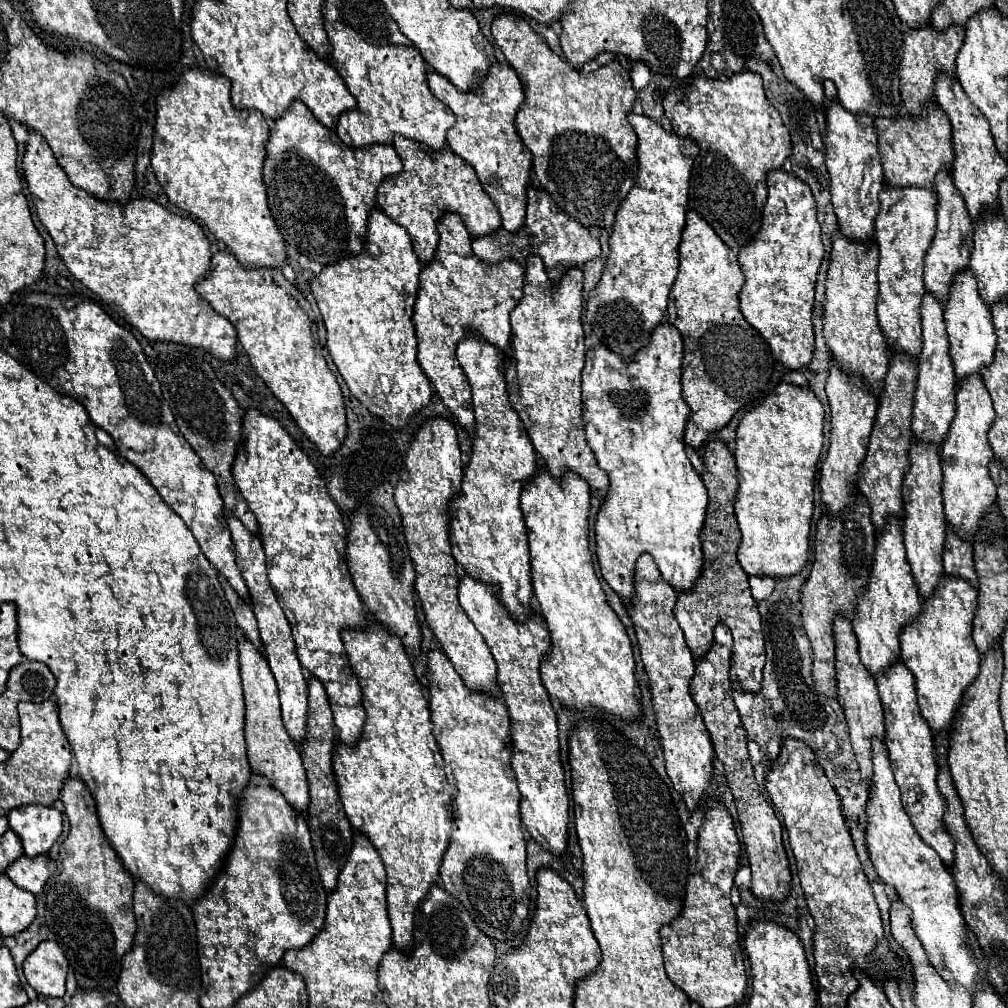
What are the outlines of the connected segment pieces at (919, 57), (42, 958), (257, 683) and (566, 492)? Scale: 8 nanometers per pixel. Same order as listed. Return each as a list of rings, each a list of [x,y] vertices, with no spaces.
[[[930,24],[928,28],[908,28],[904,32],[904,48],[900,60],[900,94],[908,114],[920,116],[922,110],[920,104],[934,100],[934,78],[940,70],[956,78],[956,54],[962,42],[964,42],[964,28],[960,24],[952,24],[944,32],[936,32]]]
[[[44,940],[30,956],[24,960],[24,974],[28,984],[44,994],[62,998],[66,992],[66,972],[68,962],[56,942]]]
[[[248,640],[238,644],[238,662],[240,662],[244,700],[246,700],[244,732],[246,732],[246,746],[248,746],[248,762],[254,768],[254,772],[268,776],[274,788],[278,788],[286,796],[286,800],[294,806],[296,812],[302,812],[308,808],[306,772],[304,772],[298,748],[282,724],[278,686],[274,682],[274,676],[268,668],[266,658],[258,652],[258,648],[248,644]]]
[[[538,468],[536,474],[532,476],[534,480],[528,480],[524,484],[524,490],[522,490],[522,498],[520,498],[520,506],[522,506],[522,514],[524,514],[524,520],[526,520],[526,528],[528,528],[528,544],[530,544],[530,566],[532,566],[532,586],[534,586],[534,594],[536,594],[536,600],[540,604],[540,614],[544,616],[546,624],[548,624],[548,630],[550,630],[550,642],[552,642],[552,648],[550,648],[550,654],[544,656],[542,664],[540,664],[540,674],[542,674],[542,682],[548,690],[550,696],[554,696],[562,706],[566,708],[578,708],[578,710],[584,710],[586,706],[596,706],[600,710],[604,708],[610,708],[612,714],[616,716],[622,716],[624,720],[636,720],[638,714],[640,714],[640,700],[636,698],[634,692],[638,692],[638,684],[636,684],[636,678],[634,678],[634,656],[632,656],[632,644],[630,644],[630,638],[622,626],[622,622],[618,620],[618,616],[614,614],[614,610],[608,606],[606,602],[606,596],[604,596],[604,590],[600,586],[600,580],[594,572],[594,564],[592,564],[592,554],[590,554],[590,548],[588,548],[588,510],[590,510],[590,486],[588,482],[578,476],[576,472],[572,470],[564,470],[564,474],[560,478],[552,476],[548,472],[548,468]]]

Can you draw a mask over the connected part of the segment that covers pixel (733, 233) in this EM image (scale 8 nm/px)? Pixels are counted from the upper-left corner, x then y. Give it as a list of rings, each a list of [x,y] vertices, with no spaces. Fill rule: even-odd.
[[[736,72],[726,80],[714,80],[698,74],[690,84],[668,90],[664,96],[664,114],[678,136],[688,136],[700,146],[690,176],[688,208],[708,220],[720,238],[738,252],[760,230],[762,206],[766,204],[766,172],[782,168],[792,152],[790,134],[782,124],[778,110],[766,98],[760,76],[756,76],[756,72]]]

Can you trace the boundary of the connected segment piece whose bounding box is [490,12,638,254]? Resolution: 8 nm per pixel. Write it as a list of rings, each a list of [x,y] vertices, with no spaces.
[[[504,12],[492,20],[492,36],[506,56],[508,64],[516,70],[522,88],[524,102],[516,114],[516,132],[520,134],[526,148],[532,152],[532,168],[542,188],[550,192],[554,202],[572,218],[576,218],[582,226],[590,228],[590,232],[600,240],[604,254],[608,252],[608,236],[614,224],[616,210],[624,196],[636,182],[638,174],[638,158],[636,158],[636,134],[628,124],[626,116],[632,110],[636,100],[636,90],[632,88],[630,74],[620,62],[608,60],[592,72],[576,68],[554,54],[546,40],[538,36],[532,26],[516,12]]]

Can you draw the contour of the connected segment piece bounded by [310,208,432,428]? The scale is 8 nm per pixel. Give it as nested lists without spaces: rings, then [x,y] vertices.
[[[372,208],[366,226],[366,240],[360,254],[338,260],[322,268],[318,276],[310,280],[312,294],[318,302],[326,332],[328,352],[344,378],[352,396],[356,396],[372,414],[380,416],[394,428],[404,428],[414,412],[430,402],[432,388],[416,360],[416,334],[412,324],[414,300],[418,294],[418,276],[422,264],[410,244],[408,232],[390,220],[380,208]]]

